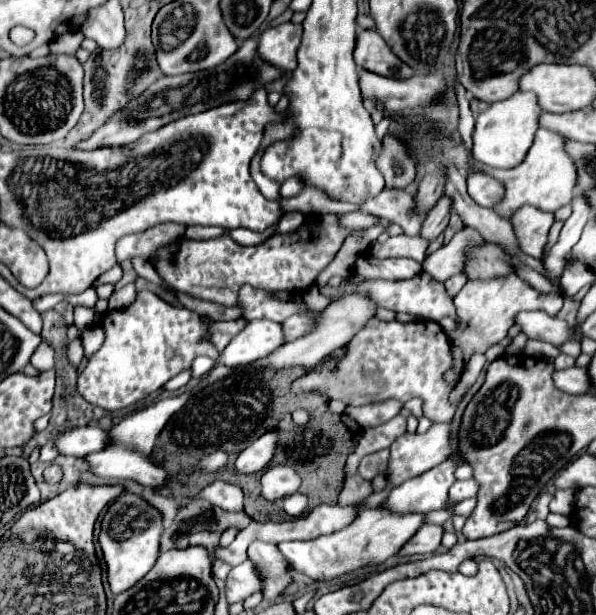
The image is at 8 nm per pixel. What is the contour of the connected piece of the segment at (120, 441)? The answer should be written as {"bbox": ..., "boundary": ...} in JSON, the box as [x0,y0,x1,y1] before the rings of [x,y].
{"bbox":[85,390,193,488],"boundary":[[[193,390],[181,394],[181,396],[173,396],[173,398],[163,398],[147,408],[141,408],[137,412],[133,412],[131,416],[125,416],[117,426],[111,428],[111,444],[109,448],[105,448],[103,452],[97,454],[89,454],[85,456],[91,464],[93,474],[97,474],[99,478],[117,478],[117,480],[135,480],[143,486],[151,486],[151,488],[163,488],[167,484],[167,472],[149,464],[145,460],[145,454],[149,454],[155,446],[157,436],[161,434],[163,426],[167,424],[167,420],[181,410],[181,406],[185,404],[185,398],[189,398],[189,394],[193,394]]]}

